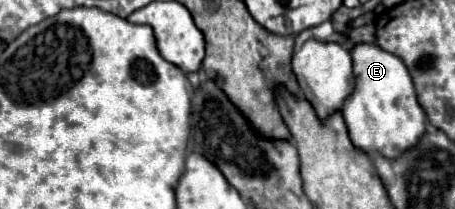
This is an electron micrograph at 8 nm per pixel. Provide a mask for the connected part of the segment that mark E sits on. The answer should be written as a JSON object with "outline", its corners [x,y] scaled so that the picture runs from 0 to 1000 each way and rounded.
{"outline":[[[785,206],[771,234],[771,273],[780,435],[758,474],[749,522],[771,675],[807,732],[833,722],[851,761],[868,761],[890,713],[908,703],[934,636],[934,531],[921,512],[908,378],[890,301],[873,263],[842,244],[833,215]]]}

